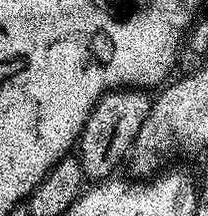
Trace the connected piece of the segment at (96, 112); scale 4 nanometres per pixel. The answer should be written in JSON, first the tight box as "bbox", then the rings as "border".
{"bbox":[79,86,149,181],"border":[[[132,86],[110,90],[90,110],[79,141],[79,159],[86,181],[107,180],[116,173],[113,171],[120,166],[129,147],[137,144],[137,135],[149,113],[149,95],[148,91]]]}

